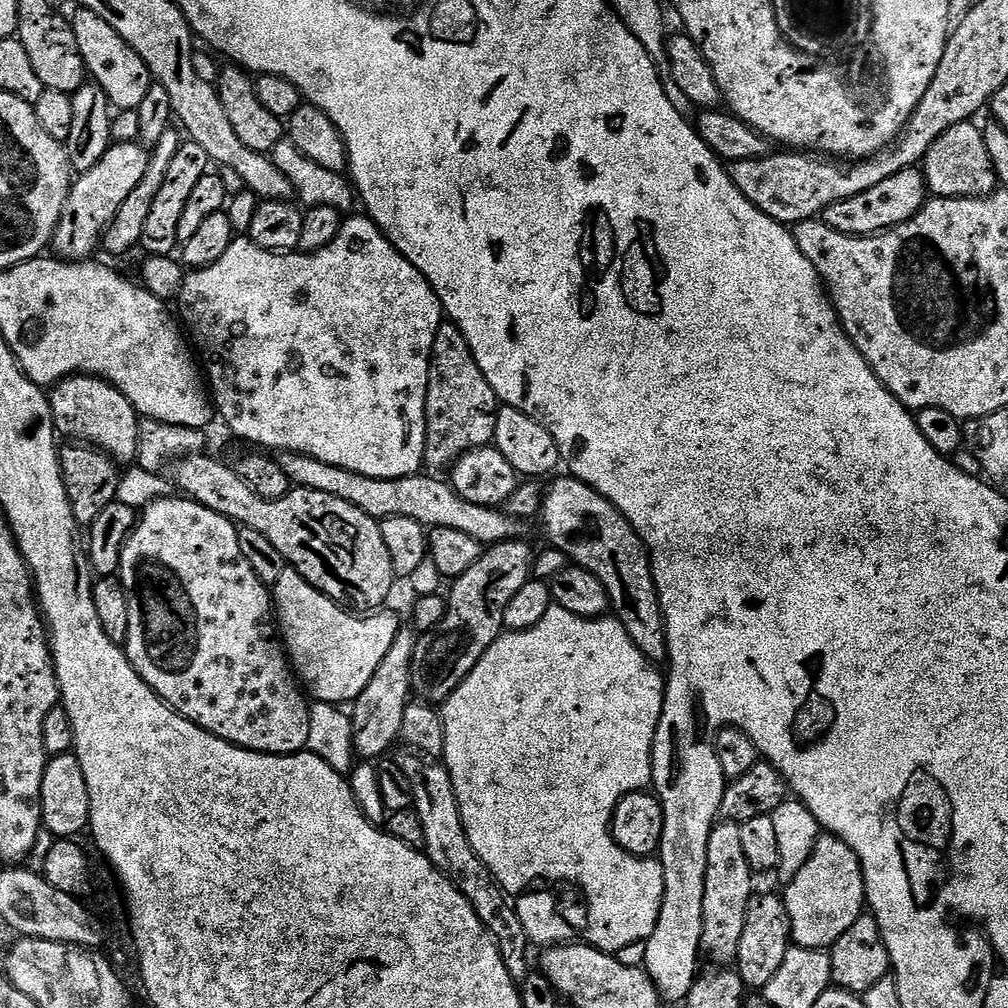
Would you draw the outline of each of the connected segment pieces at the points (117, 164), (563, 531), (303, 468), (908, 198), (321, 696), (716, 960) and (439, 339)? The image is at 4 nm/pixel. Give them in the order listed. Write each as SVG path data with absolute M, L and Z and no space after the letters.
M139 142L113 143L106 154L98 158L96 165L90 166L90 170L79 173L73 179L72 189L68 191L62 214L58 218L56 233L52 236L51 247L56 248L55 255L59 259L65 262L84 262L91 257L88 255L95 248L101 247L102 237L114 214L122 210L122 202L126 202L138 182L142 182L149 157L149 149Z
M564 474L561 480L553 479L552 485L547 485L542 496L539 519L544 520L544 532L548 535L547 543L564 553L575 567L590 570L602 586L606 586L608 602L613 613L623 621L624 629L630 638L642 650L642 654L653 662L660 662L668 655L668 642L664 617L660 615L660 595L652 577L652 562L648 549L640 540L640 535L632 529L630 522L602 494L598 494L589 484L583 484L571 475Z
M285 452L279 457L282 470L297 488L318 490L322 494L334 494L334 498L342 498L342 502L350 502L350 506L358 506L367 516L373 516L378 522L386 518L414 518L414 522L433 528L449 528L462 530L462 534L470 534L478 543L491 546L507 540L523 537L525 521L510 518L500 508L478 506L474 502L466 502L454 491L451 483L435 480L432 474L417 474L383 480L382 478L366 478L362 474L354 474L350 470L342 470L338 466L330 466L313 456L303 456L297 452Z
M919 167L898 170L898 174L886 178L886 182L878 182L878 186L866 190L863 194L854 194L854 198L846 198L846 202L834 202L834 206L826 206L822 214L823 222L843 236L874 236L897 228L902 222L910 222L918 210L922 210L930 199L928 183Z
M285 567L270 591L278 632L299 683L309 693L312 691L317 701L344 706L347 700L357 700L374 678L374 670L382 666L382 658L390 654L402 621L389 610L361 618L335 604L290 567Z
M720 822L710 834L710 846L706 846L706 898L702 898L702 938L700 947L716 966L728 966L738 954L738 942L742 942L742 926L746 926L746 914L754 895L754 873L742 854L742 830L739 824Z
M451 322L441 323L438 334L434 334L434 346L430 354L430 370L428 371L424 468L448 470L468 452L489 447L494 441L497 411L498 401L494 390L490 382L486 382L486 374L482 374L478 362L474 362L474 354L470 346L466 346L466 338L462 338L462 330L458 330L458 326Z

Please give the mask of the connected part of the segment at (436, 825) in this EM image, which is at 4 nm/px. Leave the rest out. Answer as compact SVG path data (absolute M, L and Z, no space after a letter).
M404 750L401 756L397 755L395 761L402 774L406 774L410 787L414 789L414 802L411 807L422 821L422 831L426 837L424 855L428 856L434 867L464 895L466 902L474 906L478 918L488 927L488 932L495 940L502 954L502 962L506 962L506 970L510 970L513 980L523 982L530 974L530 941L526 934L526 926L522 926L522 918L518 918L512 901L504 895L500 883L490 874L490 870L486 870L482 858L474 854L474 846L470 846L470 838L466 838L466 830L462 826L462 814L458 798L454 794L454 782L447 768L443 763L433 762L408 750Z

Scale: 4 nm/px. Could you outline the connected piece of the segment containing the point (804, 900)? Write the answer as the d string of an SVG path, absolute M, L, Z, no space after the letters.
M821 834L818 837L814 854L810 854L806 866L798 870L793 880L787 881L785 888L788 889L783 889L782 895L792 931L791 943L798 948L831 949L832 944L838 942L838 938L842 938L842 934L846 934L846 930L850 930L850 926L854 926L854 922L858 922L858 918L866 912L862 866L854 850L836 836Z

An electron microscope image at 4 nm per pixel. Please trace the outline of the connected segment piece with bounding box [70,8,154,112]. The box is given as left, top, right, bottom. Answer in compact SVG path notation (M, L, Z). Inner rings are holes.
M80 8L77 13L76 17L71 17L70 23L87 75L106 94L113 109L130 112L142 106L146 90L150 90L154 83L146 62L142 62L136 51L120 37L118 30L114 30L114 26L109 26L103 18L98 18L98 14L85 8Z

